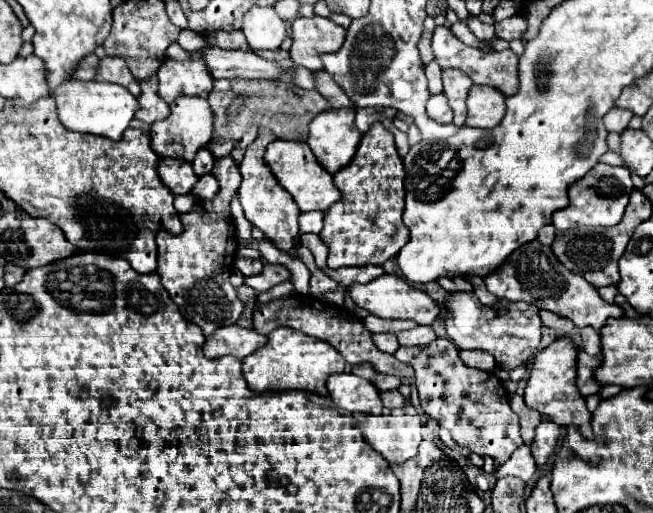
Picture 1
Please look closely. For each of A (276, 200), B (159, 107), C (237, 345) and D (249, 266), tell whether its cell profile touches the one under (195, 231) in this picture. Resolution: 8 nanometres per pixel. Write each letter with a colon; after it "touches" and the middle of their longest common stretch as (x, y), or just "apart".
A: touches (241, 178)
B: apart
C: touches (220, 327)
D: touches (233, 262)

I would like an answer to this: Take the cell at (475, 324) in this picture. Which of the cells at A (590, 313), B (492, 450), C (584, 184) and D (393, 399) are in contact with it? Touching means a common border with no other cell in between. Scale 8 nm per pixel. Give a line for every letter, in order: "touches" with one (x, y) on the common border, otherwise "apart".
A: touches (522, 301)
B: touches (454, 343)
C: apart
D: apart

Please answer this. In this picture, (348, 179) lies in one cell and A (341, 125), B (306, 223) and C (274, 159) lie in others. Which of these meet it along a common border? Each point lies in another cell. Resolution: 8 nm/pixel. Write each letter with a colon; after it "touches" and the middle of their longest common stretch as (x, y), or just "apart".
A: touches (352, 156)
B: touches (323, 223)
C: touches (340, 193)

